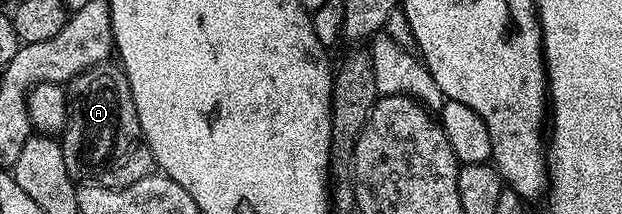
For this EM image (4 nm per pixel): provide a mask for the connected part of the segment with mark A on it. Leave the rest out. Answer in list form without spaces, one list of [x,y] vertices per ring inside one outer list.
[[[97,65],[87,67],[81,75],[68,80],[68,124],[62,132],[62,146],[66,169],[74,177],[87,177],[106,187],[125,187],[142,177],[153,174],[154,160],[152,150],[144,140],[138,121],[138,109],[134,109],[134,97],[123,70],[119,66]]]

